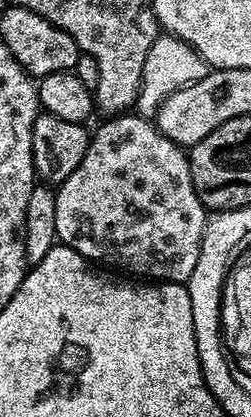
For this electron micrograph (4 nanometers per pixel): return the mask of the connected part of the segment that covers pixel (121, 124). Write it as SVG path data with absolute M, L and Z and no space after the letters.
M123 112L105 120L98 131L91 133L84 160L80 160L76 172L57 187L58 242L80 252L91 263L119 266L138 280L189 283L200 256L208 211L194 187L187 151L161 134L153 121L137 113Z

